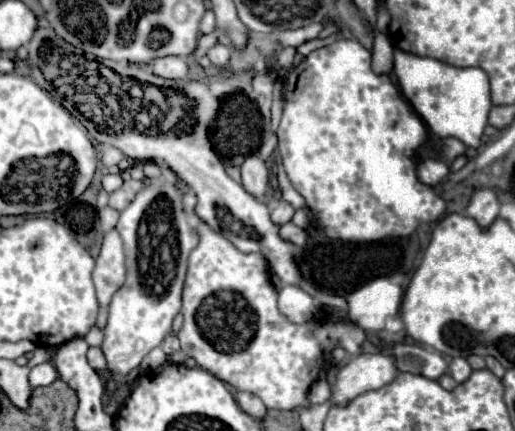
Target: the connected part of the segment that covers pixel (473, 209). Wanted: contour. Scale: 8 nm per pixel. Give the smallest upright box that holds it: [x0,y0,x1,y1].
[465,189,499,229]

